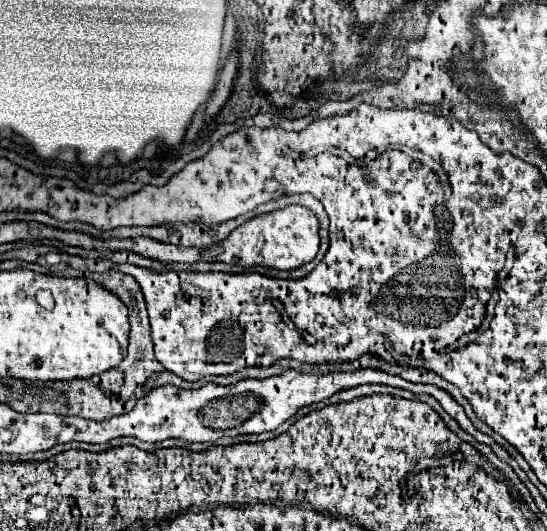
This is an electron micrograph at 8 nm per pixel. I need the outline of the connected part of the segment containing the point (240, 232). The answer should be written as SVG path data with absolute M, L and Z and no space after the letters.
M288 206L284 210L276 210L272 214L262 214L240 228L236 228L230 238L226 238L224 262L232 262L238 266L268 266L276 270L296 270L310 262L320 246L318 236L318 218L304 210L304 206Z

